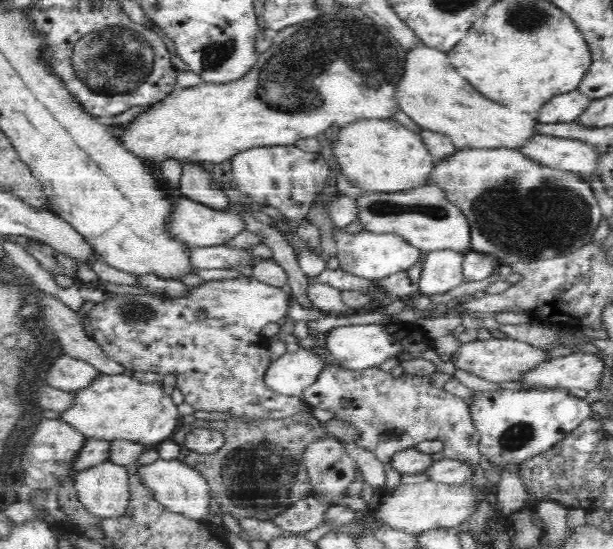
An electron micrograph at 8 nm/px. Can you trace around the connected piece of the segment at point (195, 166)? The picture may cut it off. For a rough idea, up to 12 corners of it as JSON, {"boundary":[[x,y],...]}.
{"boundary":[[184,160],[180,196],[228,208],[204,161]]}

